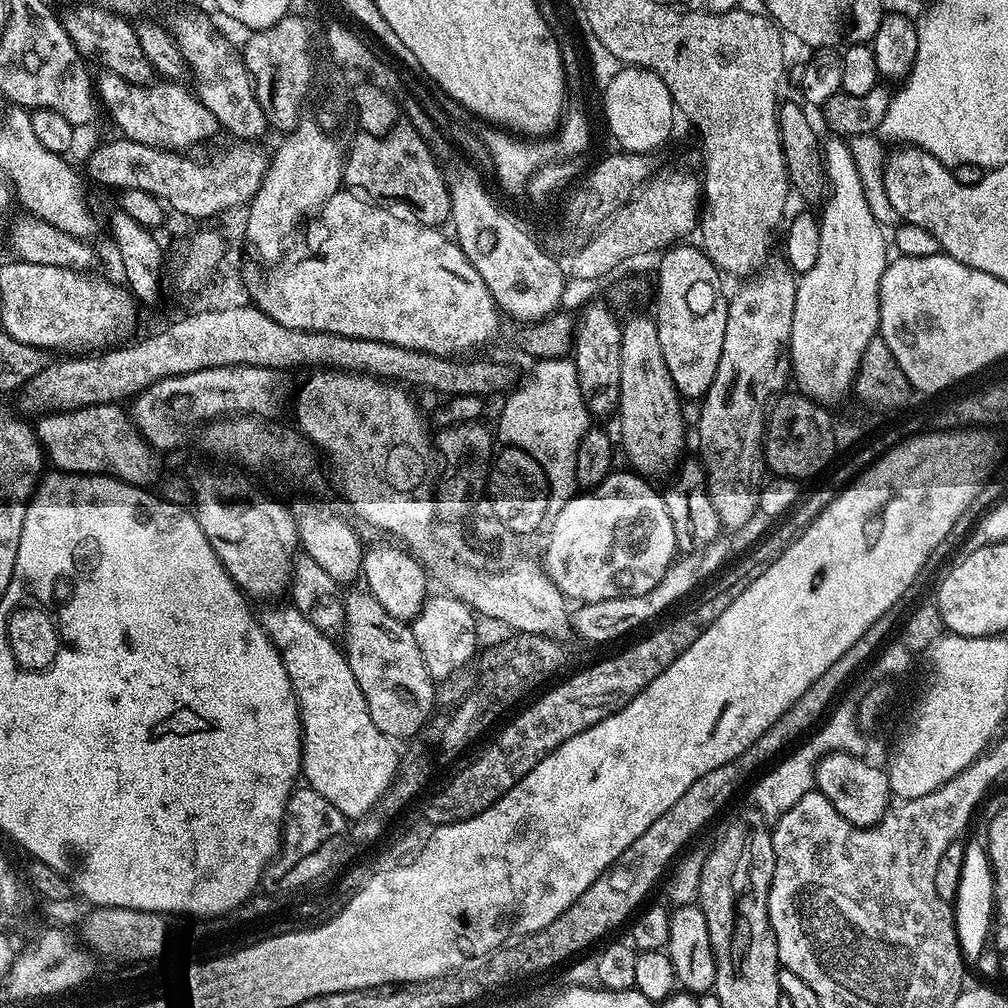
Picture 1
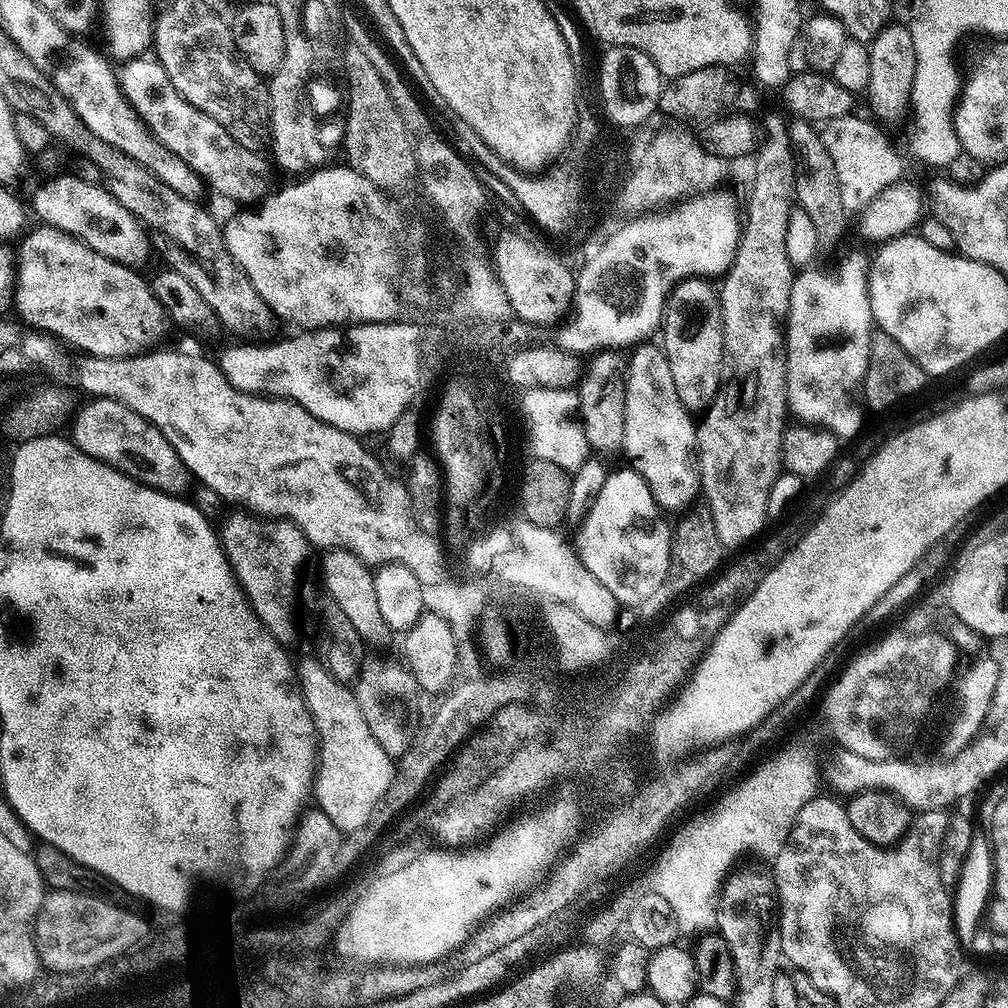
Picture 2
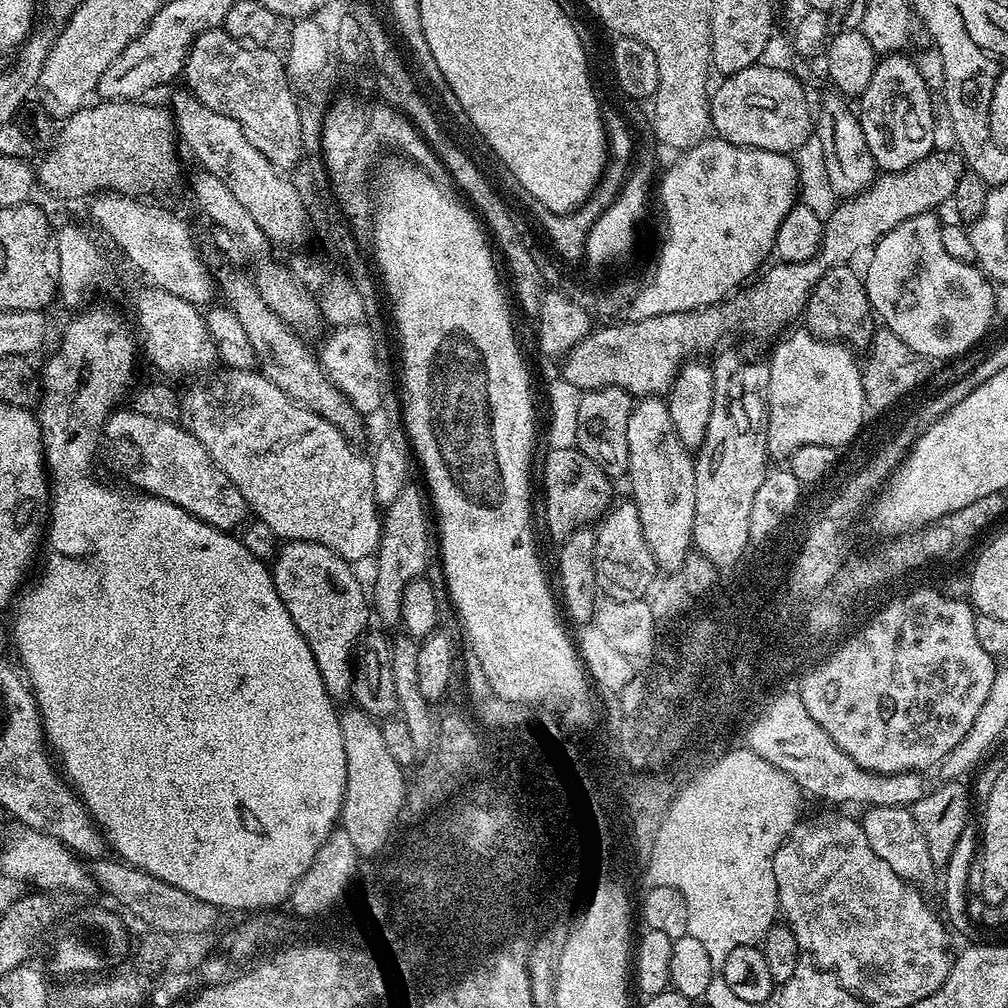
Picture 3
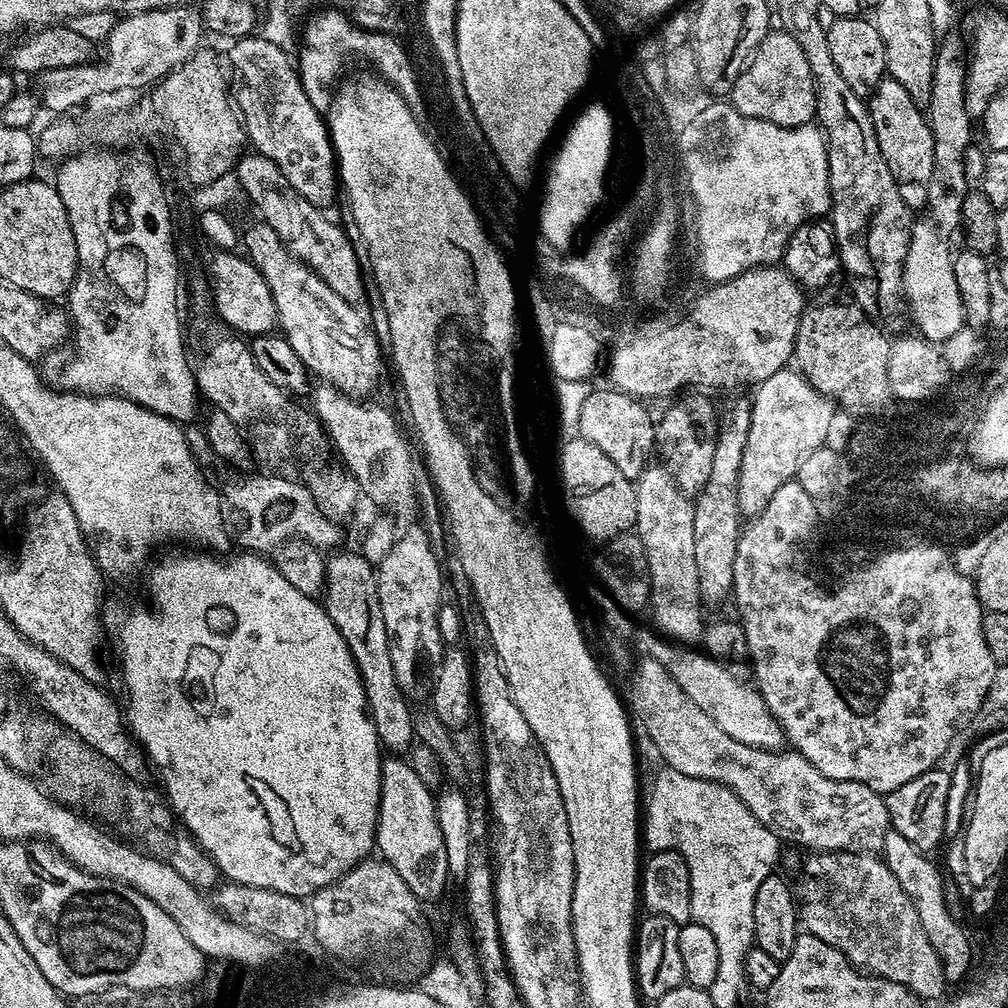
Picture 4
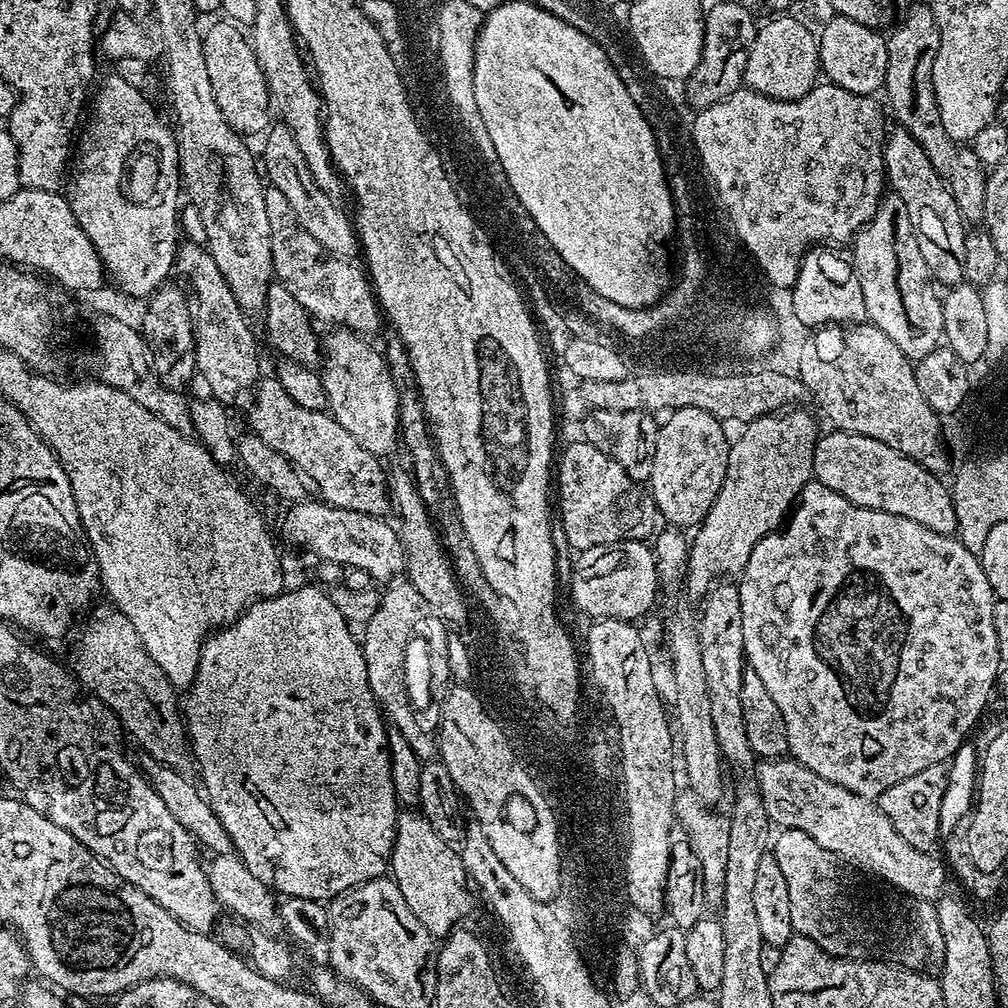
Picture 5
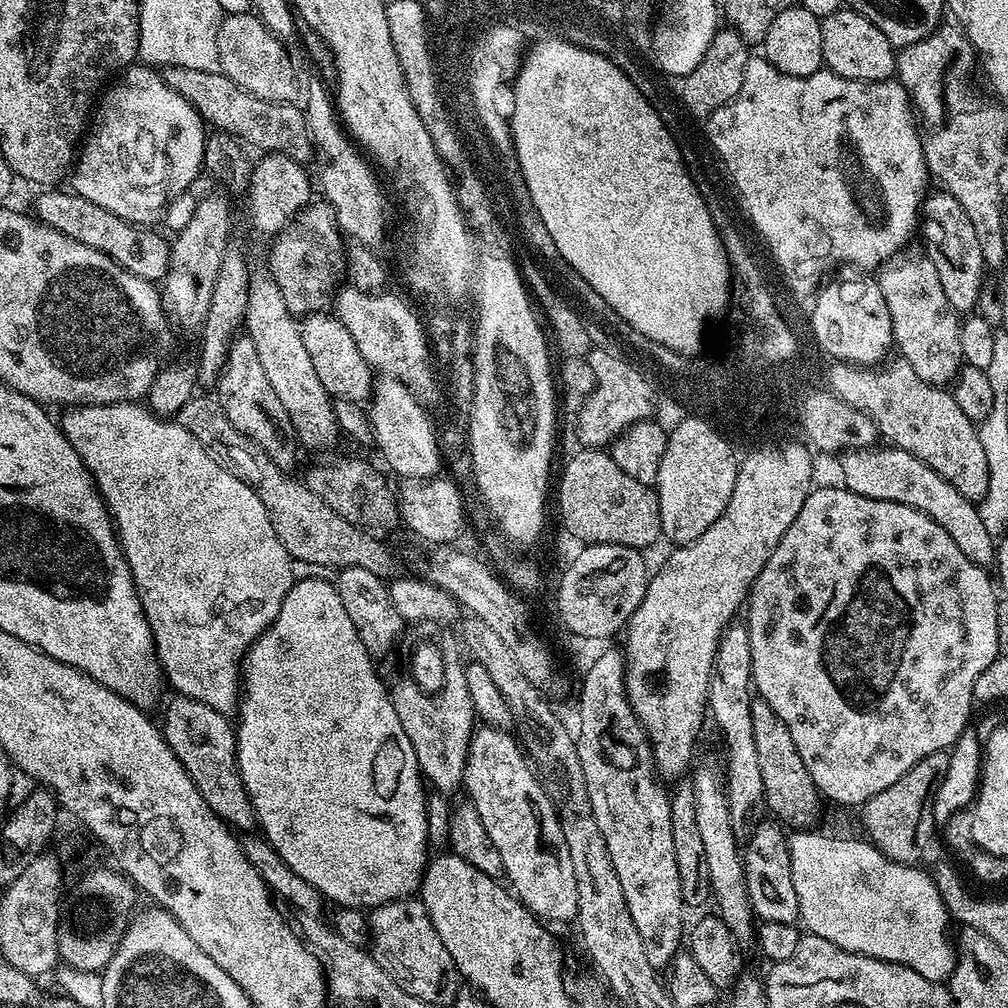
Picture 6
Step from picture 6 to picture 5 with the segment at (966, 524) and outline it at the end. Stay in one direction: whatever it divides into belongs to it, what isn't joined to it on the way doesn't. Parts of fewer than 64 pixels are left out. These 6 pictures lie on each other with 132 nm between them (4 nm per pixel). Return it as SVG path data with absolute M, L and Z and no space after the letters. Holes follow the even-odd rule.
M829 431L817 439L812 459L812 475L822 486L830 486L830 490L842 494L852 504L910 518L918 526L943 536L957 531L955 502L949 485L939 475L883 441L860 433Z

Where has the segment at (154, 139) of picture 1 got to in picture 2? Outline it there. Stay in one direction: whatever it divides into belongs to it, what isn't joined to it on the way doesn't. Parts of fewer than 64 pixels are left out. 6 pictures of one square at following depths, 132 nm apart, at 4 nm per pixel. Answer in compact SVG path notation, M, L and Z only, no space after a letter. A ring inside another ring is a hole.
M141 54L133 60L123 61L119 65L118 75L125 97L158 141L188 163L211 191L213 188L218 195L237 200L240 206L255 205L269 195L268 164L263 160L263 155L242 146L222 126L218 126L210 114L198 110L198 106L190 106L190 102L186 102L186 98L174 90L159 60Z

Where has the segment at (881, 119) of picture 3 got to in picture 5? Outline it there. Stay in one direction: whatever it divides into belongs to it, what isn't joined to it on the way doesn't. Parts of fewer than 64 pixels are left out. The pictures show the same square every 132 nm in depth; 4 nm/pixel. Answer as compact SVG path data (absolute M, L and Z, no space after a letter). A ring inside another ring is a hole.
M896 126L887 133L884 146L884 168L891 191L902 198L906 214L914 218L916 235L920 237L920 249L924 261L937 281L955 286L965 283L964 263L966 262L966 221L958 210L958 202L952 196L943 178L930 166L926 150L914 142L906 129Z

